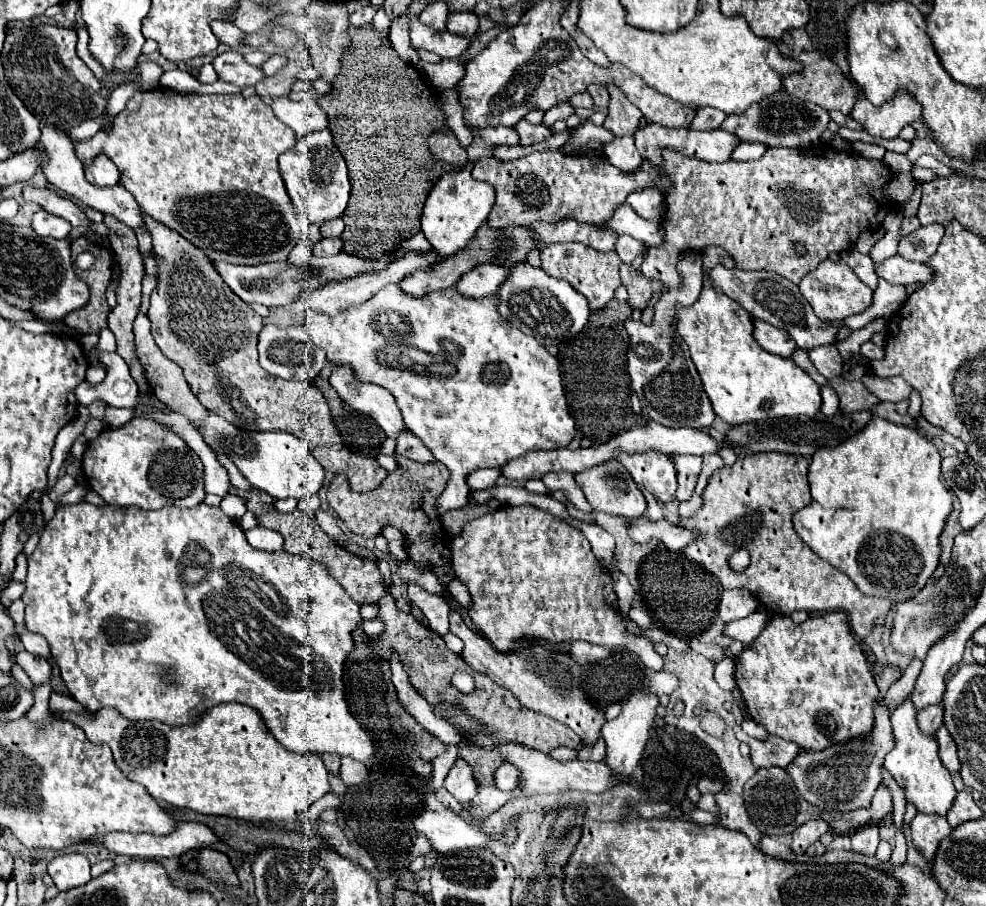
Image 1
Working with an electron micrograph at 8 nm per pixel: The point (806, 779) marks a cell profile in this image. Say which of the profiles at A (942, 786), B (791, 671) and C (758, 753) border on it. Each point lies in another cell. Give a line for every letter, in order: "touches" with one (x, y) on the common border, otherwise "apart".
A: touches (893, 738)
B: touches (847, 740)
C: touches (793, 760)

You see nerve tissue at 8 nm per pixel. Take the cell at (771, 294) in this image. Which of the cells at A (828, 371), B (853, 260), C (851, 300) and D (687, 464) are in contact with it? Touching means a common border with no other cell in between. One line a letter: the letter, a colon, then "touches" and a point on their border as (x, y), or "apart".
A: touches (820, 345)
B: apart
C: touches (812, 307)
D: apart

